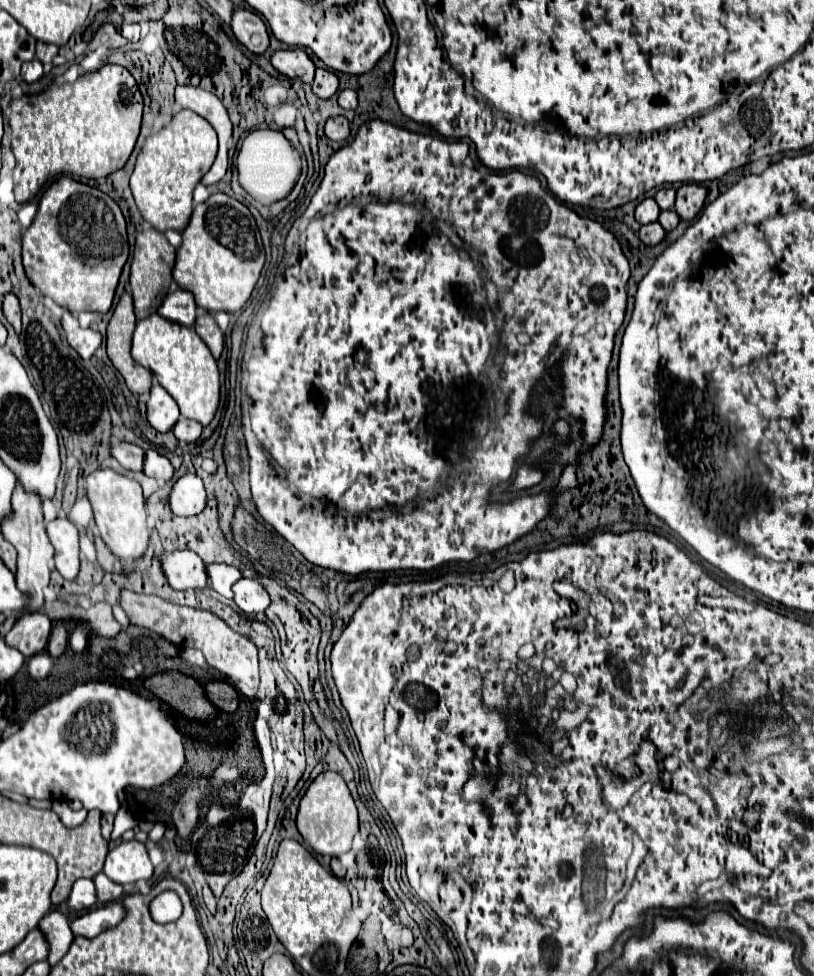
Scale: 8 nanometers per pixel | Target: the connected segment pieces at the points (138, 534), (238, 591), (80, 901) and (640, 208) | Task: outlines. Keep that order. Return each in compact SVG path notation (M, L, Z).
M97 469L87 477L87 497L91 501L97 529L105 541L105 545L111 549L113 555L119 559L133 559L141 557L147 549L149 533L145 523L145 499L141 493L141 485L125 477L113 469Z
M241 579L235 583L233 589L233 601L243 613L259 613L269 607L269 595L267 591L253 579Z
M79 879L75 881L73 889L71 889L71 895L67 899L67 909L69 911L81 911L83 907L89 909L97 903L97 897L95 897L95 885L91 879Z
M647 197L647 199L643 199L643 201L637 205L637 209L635 209L635 219L637 219L641 225L645 225L645 223L657 221L659 213L661 213L661 209L659 209L659 205L655 203L655 199Z

